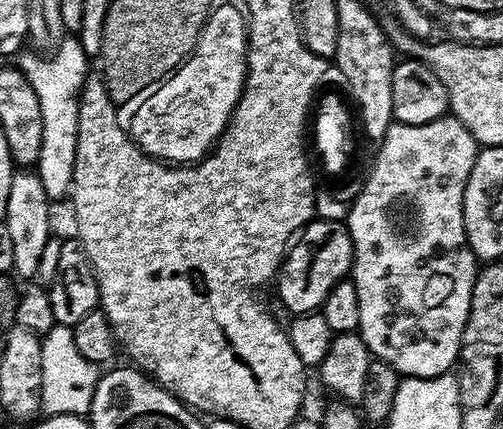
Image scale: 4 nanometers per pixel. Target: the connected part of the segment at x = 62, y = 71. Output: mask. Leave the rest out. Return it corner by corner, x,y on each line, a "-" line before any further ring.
76,37
63,38
59,46
51,52
50,57
40,53
31,54
22,56
18,60
18,66
30,81
34,93
38,93
38,101
44,114
44,140
40,150
38,174
49,200
60,201
69,194
72,186
80,90
84,87
84,80
90,75
88,71
90,58

